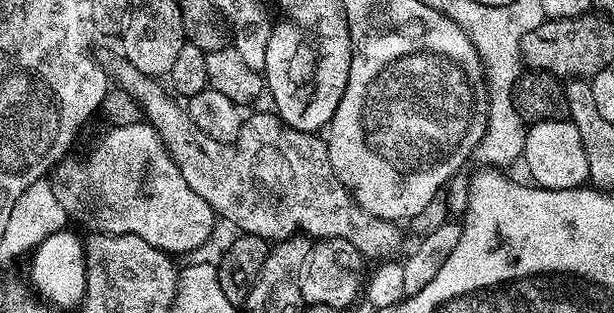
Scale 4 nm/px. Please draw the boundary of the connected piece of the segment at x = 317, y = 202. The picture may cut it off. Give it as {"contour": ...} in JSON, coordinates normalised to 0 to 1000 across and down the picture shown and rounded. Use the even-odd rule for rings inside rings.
{"contour":[[[195,182],[191,185],[189,217],[181,217],[179,240],[186,256],[187,275],[194,288],[212,297],[212,310],[218,310],[218,323],[226,335],[233,377],[246,399],[248,409],[257,425],[257,438],[264,450],[264,463],[272,476],[274,498],[283,514],[283,527],[290,527],[290,553],[296,553],[296,565],[303,565],[303,591],[309,591],[309,604],[316,604],[316,617],[322,617],[322,629],[329,629],[329,642],[336,642],[336,655],[342,655],[347,674],[360,703],[365,700],[371,712],[379,712],[386,728],[386,741],[401,751],[419,751],[428,764],[438,770],[454,770],[458,764],[472,764],[484,744],[493,744],[497,754],[507,757],[510,767],[516,764],[536,764],[537,757],[550,757],[557,770],[570,770],[570,783],[577,783],[577,796],[583,796],[583,808],[593,818],[598,831],[606,834],[630,834],[637,831],[645,812],[643,802],[651,789],[651,738],[643,709],[637,700],[624,700],[622,693],[609,693],[603,681],[596,681],[596,668],[590,668],[577,642],[573,620],[555,591],[550,578],[550,565],[544,553],[544,540],[537,527],[537,502],[534,498],[533,454],[520,428],[507,419],[487,419],[479,412],[472,399],[466,399],[456,383],[454,367],[445,361],[441,351],[423,355],[406,364],[402,387],[394,399],[394,425],[388,425],[388,438],[378,457],[357,457],[349,450],[349,438],[336,438],[336,425],[329,425],[329,412],[322,412],[322,399],[316,399],[316,387],[309,387],[305,351],[298,339],[293,342],[285,329],[288,319],[282,313],[272,288],[265,291],[259,278],[256,256],[246,240],[238,233],[225,233],[225,220],[218,220],[218,208],[212,208],[208,192]]]}

